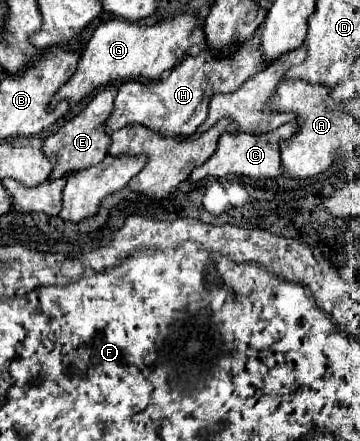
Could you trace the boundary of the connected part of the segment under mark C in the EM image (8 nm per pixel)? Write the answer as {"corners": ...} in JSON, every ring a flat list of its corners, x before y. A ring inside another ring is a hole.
{"corners":[[285,123,281,125,277,131,269,131,265,135,249,135,249,133,223,133,219,137,219,145,217,151,199,167,195,167,191,171,191,181,197,183,205,177,215,177,215,179,223,179,227,175,241,175,241,177,251,177,251,179,271,179,271,177,279,177,281,171,281,159,279,159,279,141,287,139,289,135,293,135,293,131,297,131,297,123]]}

